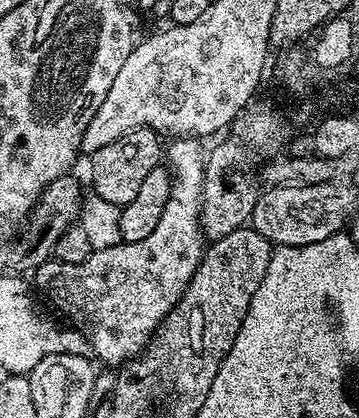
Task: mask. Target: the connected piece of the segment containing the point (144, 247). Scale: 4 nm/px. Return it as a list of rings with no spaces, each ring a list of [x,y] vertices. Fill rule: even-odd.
[[[189,135],[173,139],[171,143],[166,148],[166,164],[172,177],[170,198],[162,210],[162,218],[158,218],[158,226],[154,226],[147,238],[121,242],[106,250],[94,250],[86,262],[67,264],[49,258],[34,270],[35,291],[45,292],[68,315],[67,323],[84,335],[92,347],[92,356],[97,361],[100,359],[104,366],[123,365],[143,352],[161,322],[180,301],[190,278],[194,278],[194,270],[198,270],[204,257],[206,237],[200,229],[200,199],[204,189],[206,148],[200,145],[203,143],[199,139]]]

